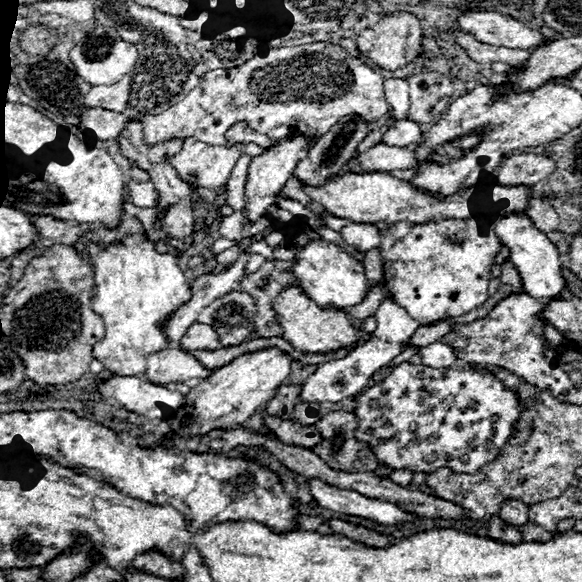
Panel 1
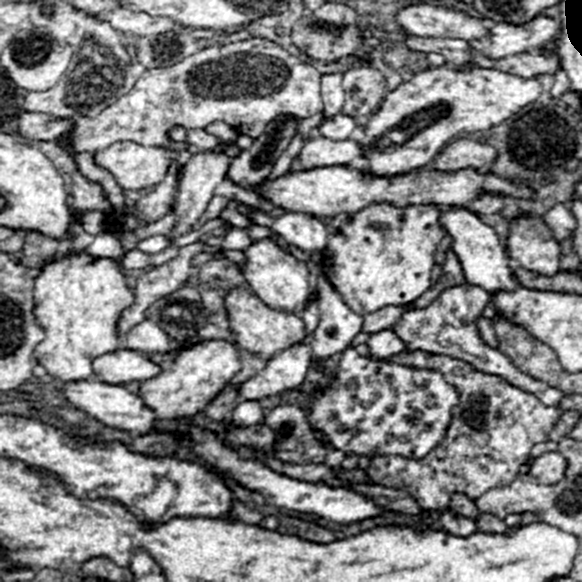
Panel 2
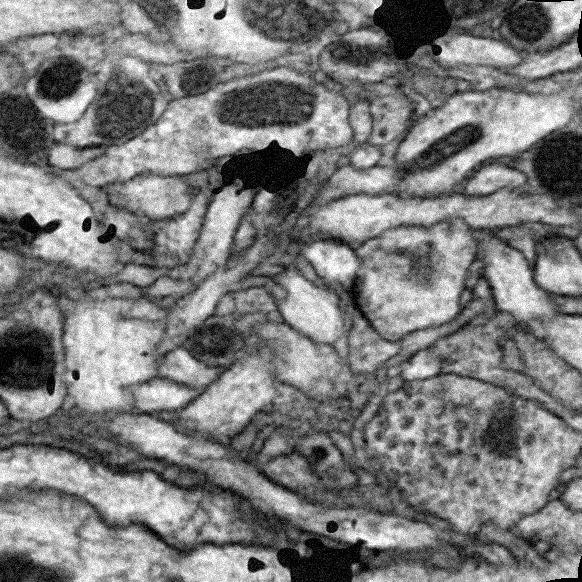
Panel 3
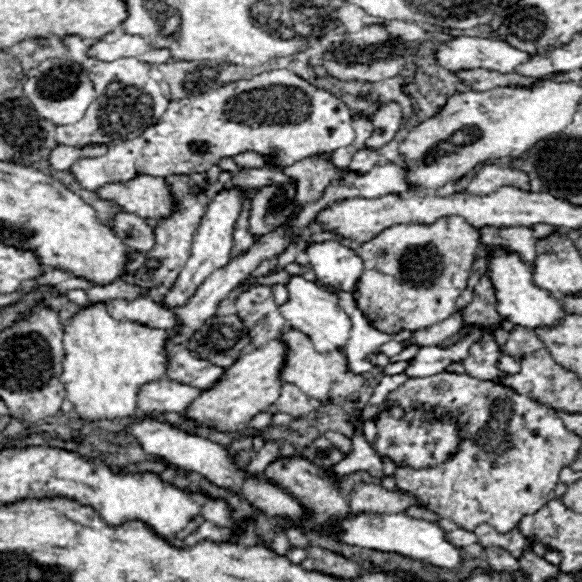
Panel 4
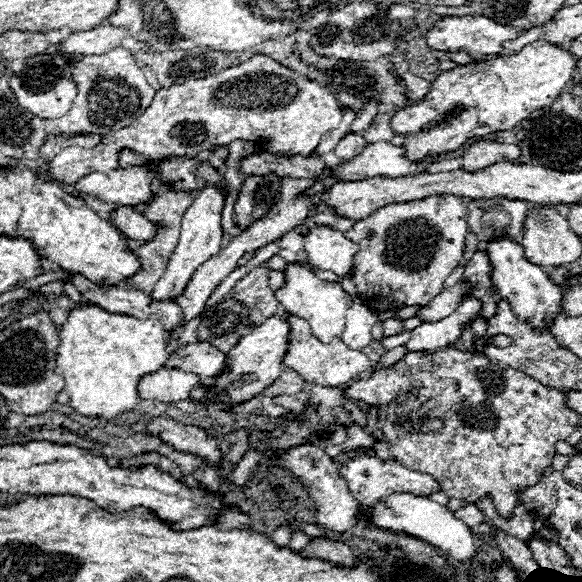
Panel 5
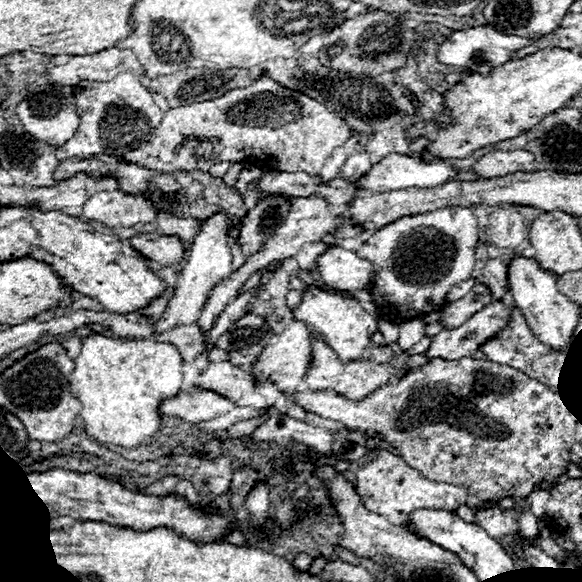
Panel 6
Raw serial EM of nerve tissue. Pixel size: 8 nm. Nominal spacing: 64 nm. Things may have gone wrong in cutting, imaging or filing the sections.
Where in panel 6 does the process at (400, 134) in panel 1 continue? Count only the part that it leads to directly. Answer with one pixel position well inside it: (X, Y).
(354, 167)

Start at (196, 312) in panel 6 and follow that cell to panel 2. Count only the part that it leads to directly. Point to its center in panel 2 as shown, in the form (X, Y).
(206, 170)

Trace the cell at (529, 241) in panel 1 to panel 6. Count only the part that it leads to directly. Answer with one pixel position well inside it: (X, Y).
(552, 316)

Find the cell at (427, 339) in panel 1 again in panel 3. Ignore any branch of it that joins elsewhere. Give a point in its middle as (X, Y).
(423, 339)

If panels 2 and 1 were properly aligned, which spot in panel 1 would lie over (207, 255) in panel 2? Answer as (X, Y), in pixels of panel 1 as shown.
(266, 259)

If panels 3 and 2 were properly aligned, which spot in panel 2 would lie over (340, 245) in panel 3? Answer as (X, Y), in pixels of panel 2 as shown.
(311, 218)

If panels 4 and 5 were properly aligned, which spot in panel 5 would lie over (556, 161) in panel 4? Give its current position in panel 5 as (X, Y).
(544, 135)

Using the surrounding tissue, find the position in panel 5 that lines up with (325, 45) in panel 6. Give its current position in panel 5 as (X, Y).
(320, 29)

